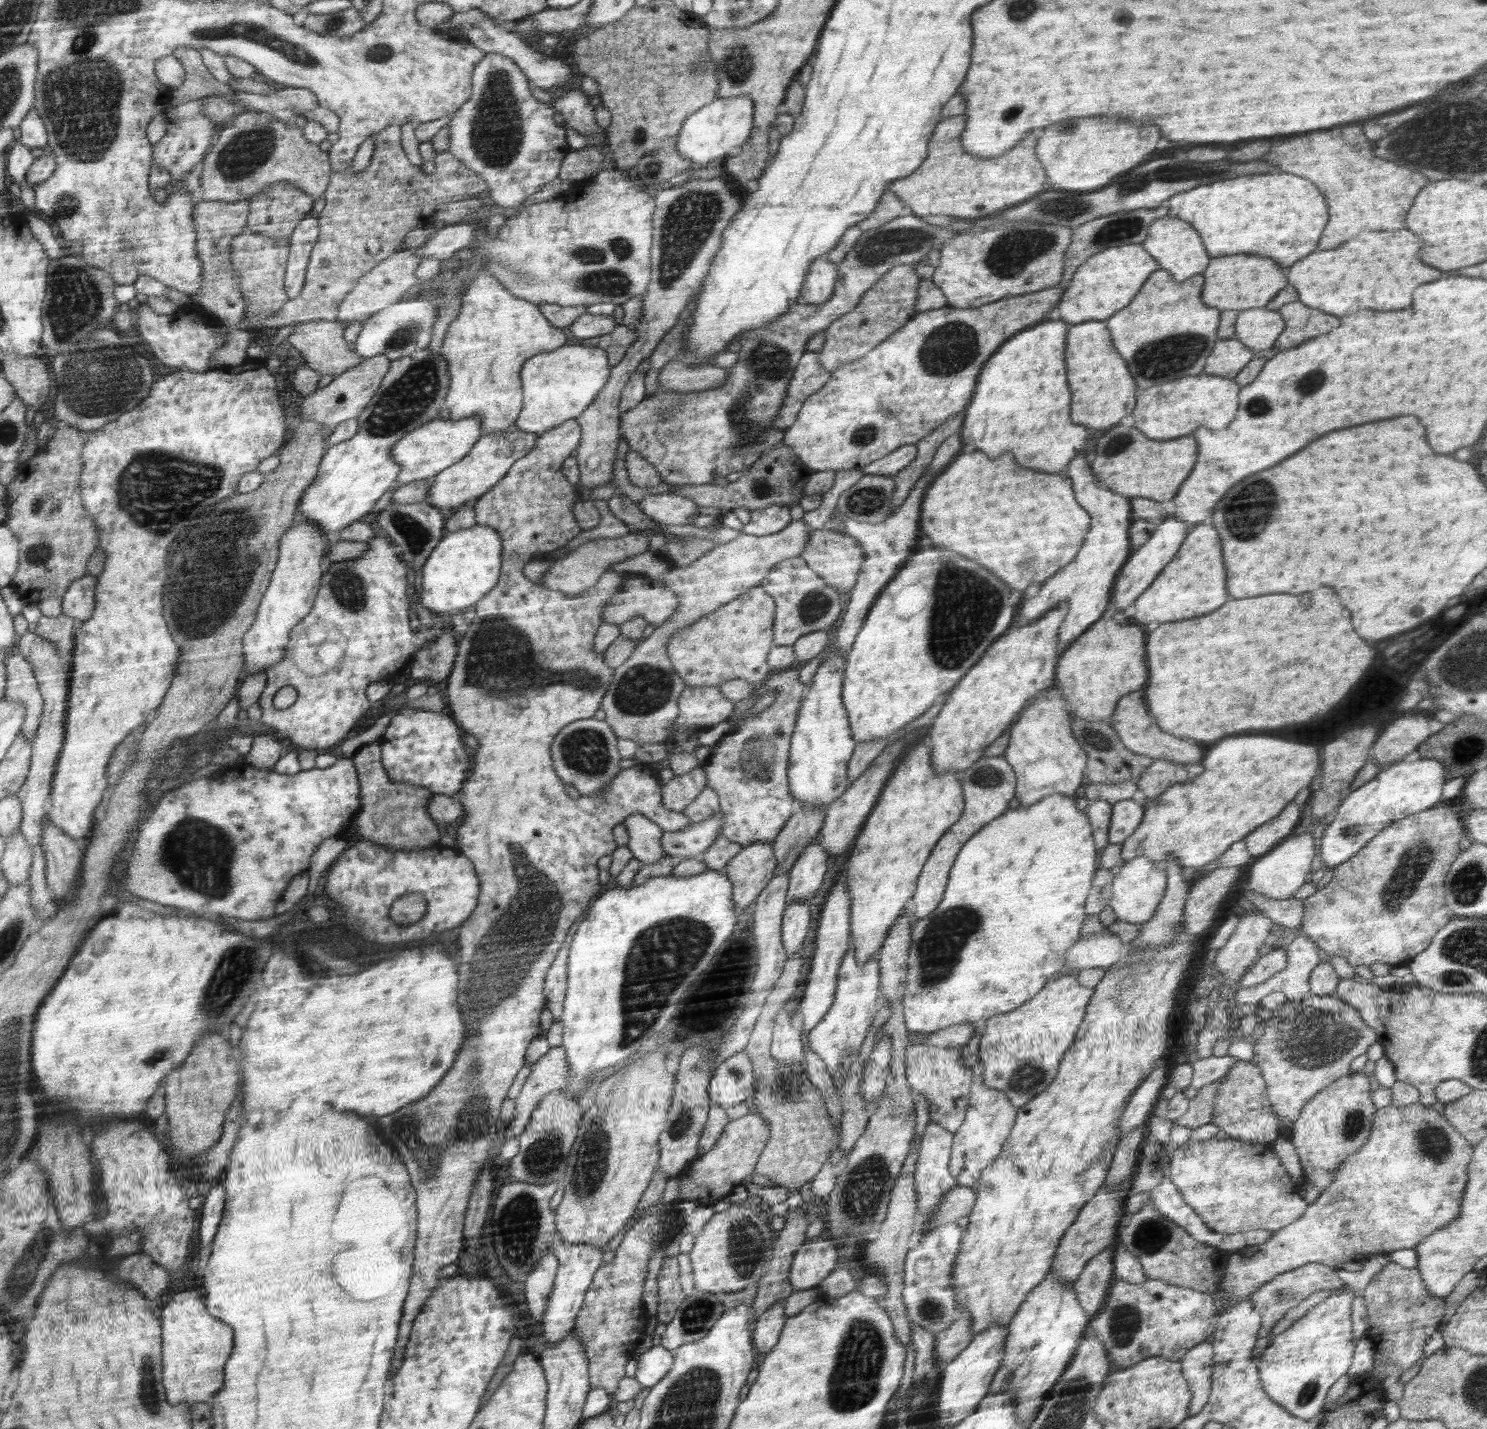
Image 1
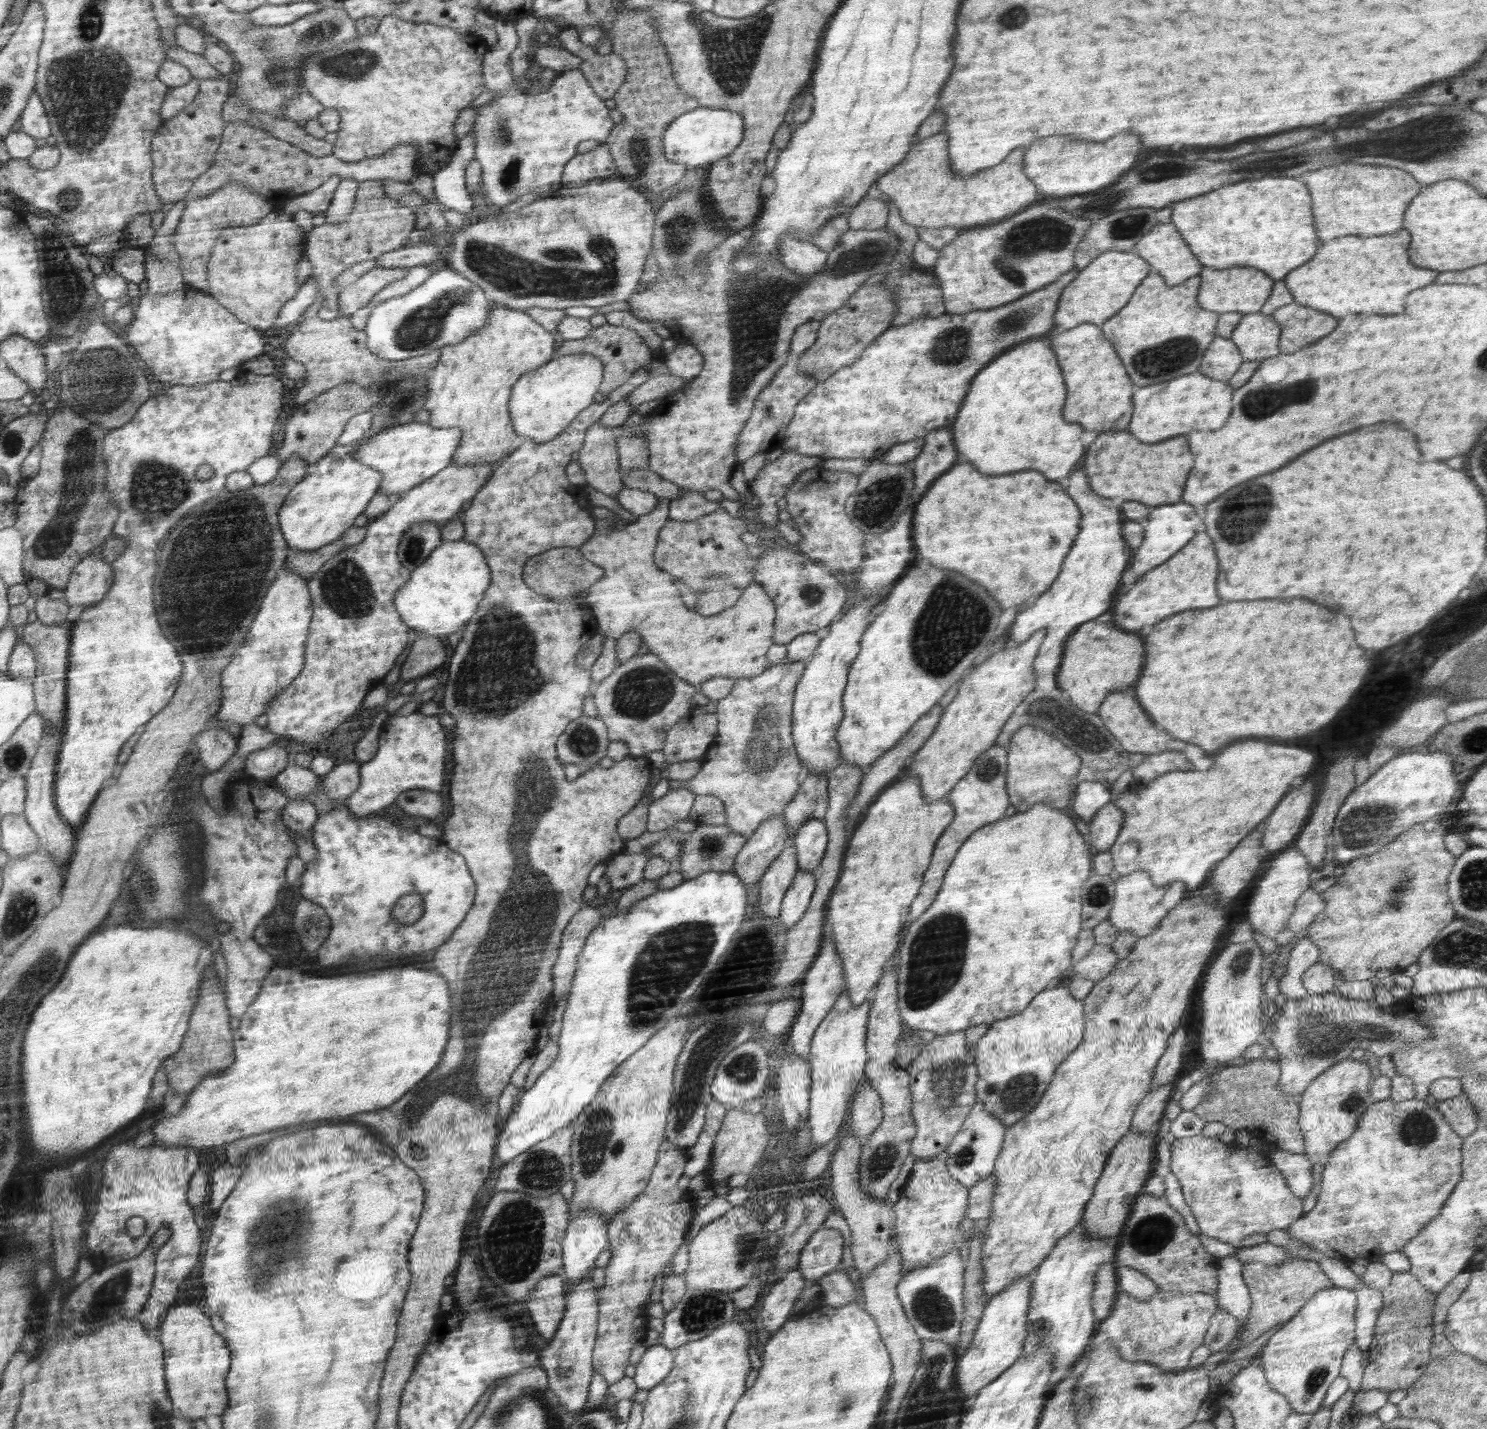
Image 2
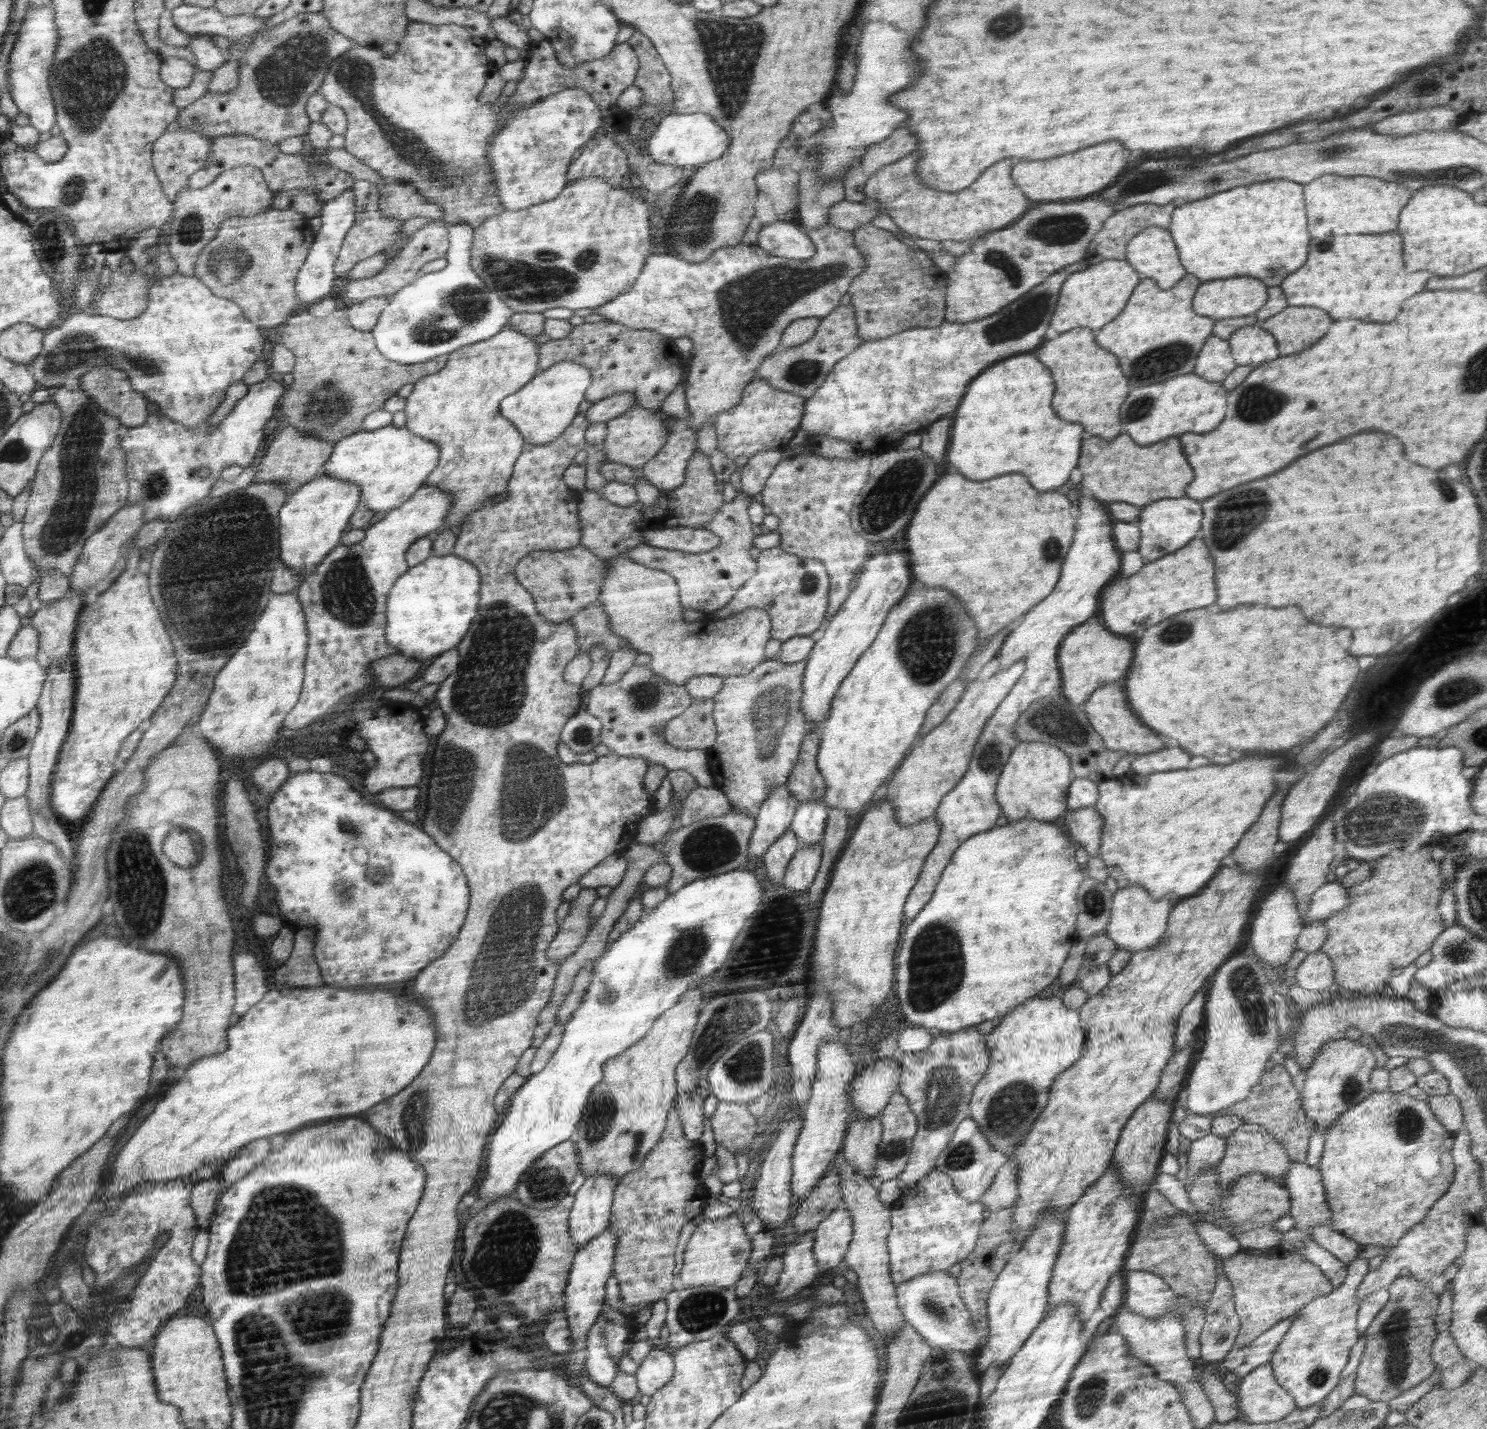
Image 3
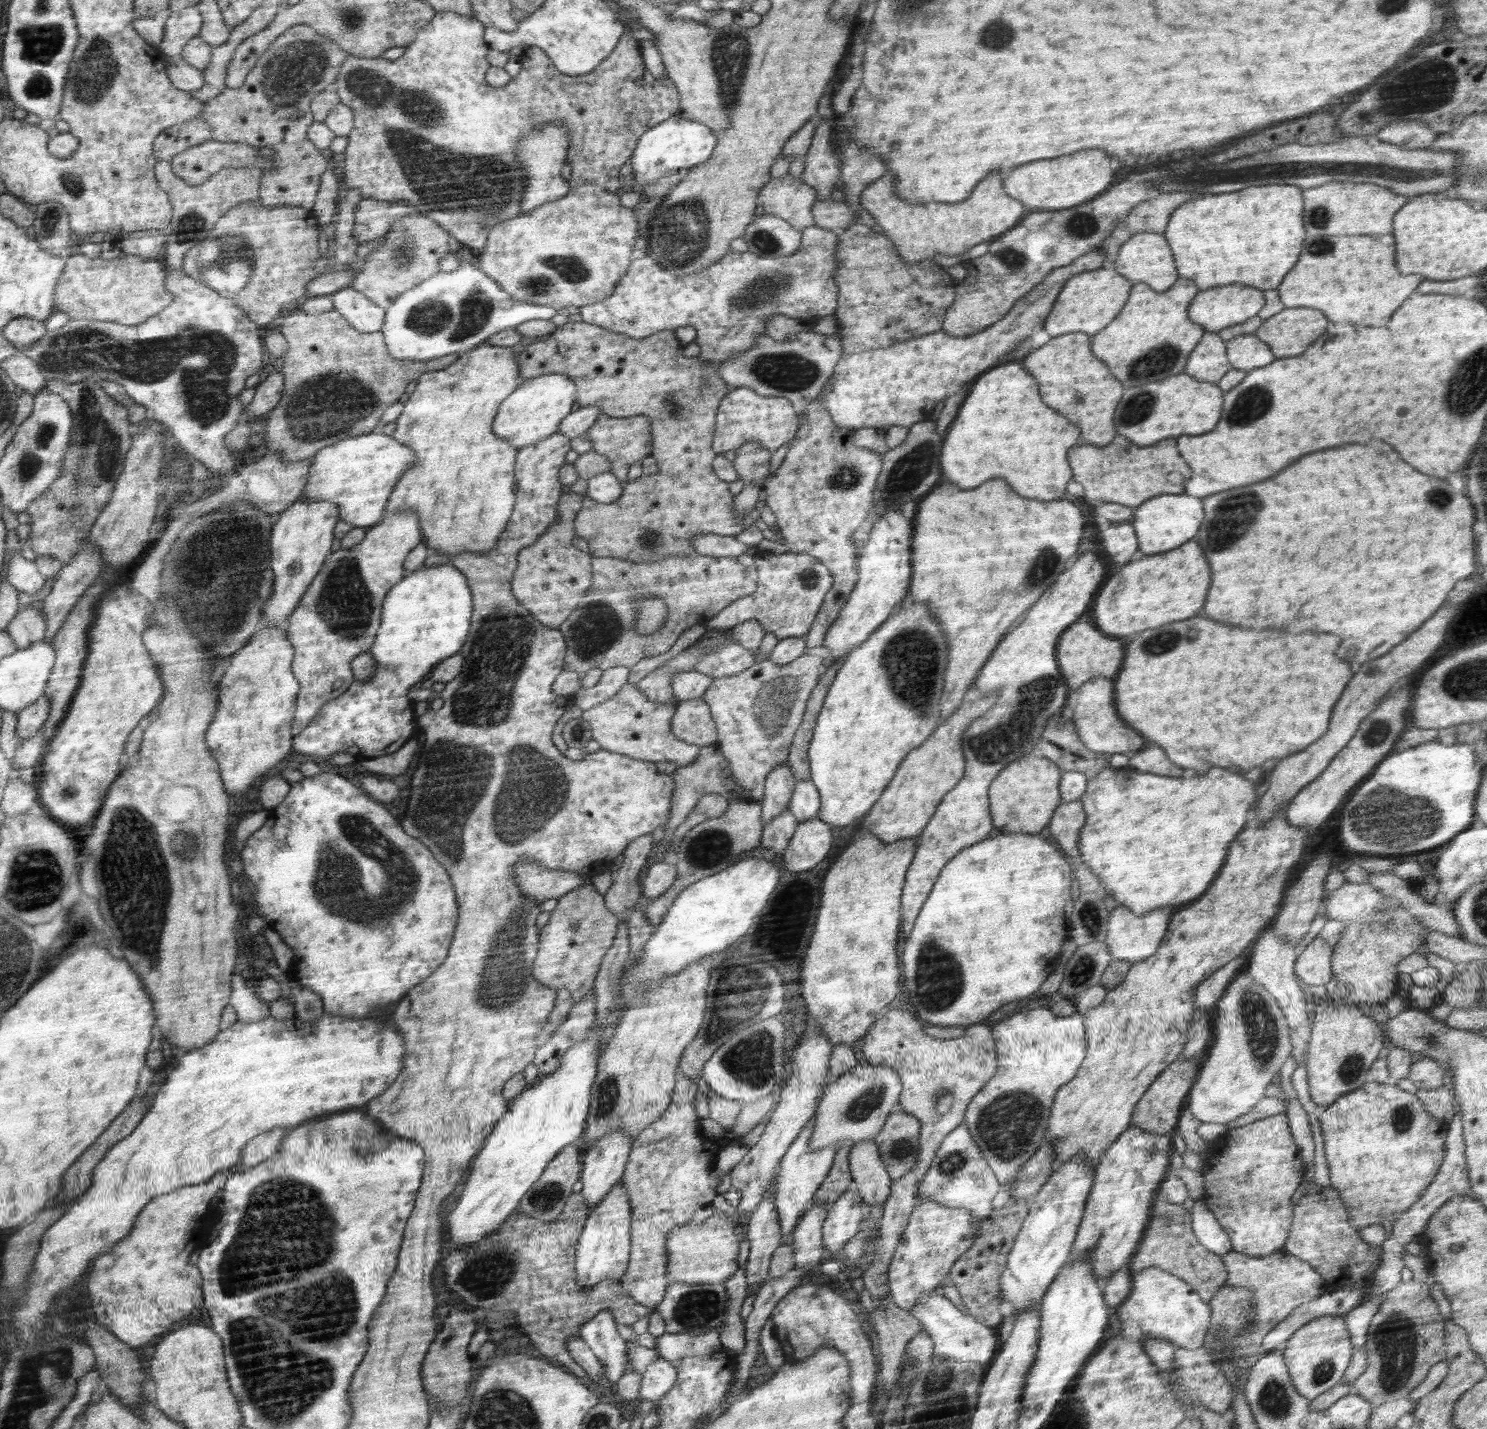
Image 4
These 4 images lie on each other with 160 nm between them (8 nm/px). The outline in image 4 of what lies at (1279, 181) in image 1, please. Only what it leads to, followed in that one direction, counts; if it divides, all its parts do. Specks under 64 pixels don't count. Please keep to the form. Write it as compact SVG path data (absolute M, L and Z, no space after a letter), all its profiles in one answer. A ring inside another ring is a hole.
M1269 184L1186 201L1170 215L1163 232L1179 277L1193 280L1200 291L1226 284L1277 289L1302 252L1302 192L1296 185Z

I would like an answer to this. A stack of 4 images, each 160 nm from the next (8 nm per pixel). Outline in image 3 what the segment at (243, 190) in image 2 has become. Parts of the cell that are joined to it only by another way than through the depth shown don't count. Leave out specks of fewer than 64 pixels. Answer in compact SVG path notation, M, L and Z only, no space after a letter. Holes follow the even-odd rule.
M244 165L224 171L207 187L185 188L178 192L173 200L174 214L170 218L165 232L169 235L168 253L178 265L178 273L186 277L196 277L199 256L203 254L211 240L215 238L224 221L233 216L253 217L272 208L274 193L259 168Z

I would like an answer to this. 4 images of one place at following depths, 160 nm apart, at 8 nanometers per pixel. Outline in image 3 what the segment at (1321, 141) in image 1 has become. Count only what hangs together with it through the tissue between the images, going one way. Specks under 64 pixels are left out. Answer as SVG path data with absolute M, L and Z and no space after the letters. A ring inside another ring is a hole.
M1324 174L1304 185L1304 200L1308 210L1308 230L1314 238L1342 234L1378 234L1392 232L1398 226L1398 216L1413 195L1406 186L1380 180L1374 176L1340 176Z

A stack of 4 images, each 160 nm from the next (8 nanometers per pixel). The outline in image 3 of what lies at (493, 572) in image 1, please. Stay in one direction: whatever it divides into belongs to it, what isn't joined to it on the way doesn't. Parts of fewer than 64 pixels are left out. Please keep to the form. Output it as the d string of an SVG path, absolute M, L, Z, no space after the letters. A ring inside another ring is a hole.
M450 553L446 556L430 556L424 562L411 567L411 570L400 576L398 582L395 583L396 588L392 588L392 596L388 596L388 644L397 650L397 654L403 654L408 658L419 660L419 662L428 662L433 658L442 655L443 652L457 647L462 642L464 635L467 634L472 619L477 615L479 610L479 594L480 594L480 575L478 569L470 560L464 560L462 556Z

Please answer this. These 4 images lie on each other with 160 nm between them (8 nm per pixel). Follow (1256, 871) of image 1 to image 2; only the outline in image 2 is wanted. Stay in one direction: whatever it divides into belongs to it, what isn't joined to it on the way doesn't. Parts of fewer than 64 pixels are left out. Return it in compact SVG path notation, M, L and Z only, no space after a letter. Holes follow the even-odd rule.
M1295 843L1283 851L1276 852L1276 857L1270 861L1270 866L1265 868L1264 876L1256 883L1256 890L1248 908L1247 920L1252 925L1253 932L1255 930L1275 940L1276 936L1287 928L1296 901L1311 886L1311 870L1308 861Z

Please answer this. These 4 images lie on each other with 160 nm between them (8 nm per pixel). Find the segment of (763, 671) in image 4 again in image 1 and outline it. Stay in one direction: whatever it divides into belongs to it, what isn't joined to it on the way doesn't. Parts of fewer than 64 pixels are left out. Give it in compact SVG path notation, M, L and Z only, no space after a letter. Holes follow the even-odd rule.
M799 666L769 672L769 675L761 682L760 688L754 684L753 689L756 689L756 696L752 695L744 700L739 700L732 716L741 716L748 712L768 690L777 692L774 702L762 712L746 715L736 722L736 726L719 740L716 752L702 763L706 775L706 788L719 794L719 808L723 812L721 834L743 847L760 842L772 843L779 836L782 828L786 826L787 820L801 808L798 800L792 800L792 796L790 796L790 783L787 775L792 734L794 734L801 701L804 698L803 691L807 689L804 683L800 683L798 673Z

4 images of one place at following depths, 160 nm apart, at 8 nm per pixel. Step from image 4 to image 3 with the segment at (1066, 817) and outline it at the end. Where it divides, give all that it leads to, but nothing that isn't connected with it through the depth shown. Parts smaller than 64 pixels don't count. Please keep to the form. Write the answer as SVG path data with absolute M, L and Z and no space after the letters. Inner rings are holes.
M1090 806L1075 811L1066 810L1061 818L1071 840L1081 844L1088 856L1096 857L1103 831L1103 816Z

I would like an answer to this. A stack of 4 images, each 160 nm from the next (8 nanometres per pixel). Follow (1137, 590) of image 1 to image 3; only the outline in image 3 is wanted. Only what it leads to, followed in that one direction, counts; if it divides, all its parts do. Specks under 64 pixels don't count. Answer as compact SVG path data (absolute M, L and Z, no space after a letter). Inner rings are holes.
M1186 495L1178 500L1151 502L1142 508L1142 514L1139 516L1138 525L1142 540L1139 542L1138 554L1144 558L1144 562L1152 562L1178 551L1196 536L1196 532L1200 530L1200 520L1202 520L1200 502Z

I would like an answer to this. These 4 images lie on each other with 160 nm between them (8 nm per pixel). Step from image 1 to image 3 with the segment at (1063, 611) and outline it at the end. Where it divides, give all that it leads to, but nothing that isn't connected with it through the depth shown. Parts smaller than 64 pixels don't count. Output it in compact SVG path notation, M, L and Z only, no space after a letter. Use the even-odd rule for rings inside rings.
M1019 660L984 682L969 681L963 698L947 716L945 723L932 729L929 735L921 739L921 744L906 756L904 764L898 768L883 791L886 801L892 802L898 809L899 824L916 824L934 815L944 796L949 795L958 786L969 768L974 746L982 734L982 729L988 724L987 720L1018 682L1024 669L1025 662Z

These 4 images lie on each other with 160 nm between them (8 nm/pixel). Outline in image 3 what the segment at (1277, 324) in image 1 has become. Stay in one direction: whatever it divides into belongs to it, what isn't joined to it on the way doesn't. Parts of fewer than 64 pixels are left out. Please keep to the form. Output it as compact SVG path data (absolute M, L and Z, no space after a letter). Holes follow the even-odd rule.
M1260 323L1240 328L1227 341L1235 362L1240 366L1255 368L1279 357L1275 336L1264 330Z

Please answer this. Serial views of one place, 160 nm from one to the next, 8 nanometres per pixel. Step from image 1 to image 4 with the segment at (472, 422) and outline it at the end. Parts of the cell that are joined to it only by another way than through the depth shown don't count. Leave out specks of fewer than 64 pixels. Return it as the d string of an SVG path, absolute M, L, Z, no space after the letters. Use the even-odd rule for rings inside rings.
M377 429L323 448L313 456L309 482L299 496L307 502L330 500L339 505L340 520L352 527L370 528L385 517L387 504L400 478L418 461L414 449Z

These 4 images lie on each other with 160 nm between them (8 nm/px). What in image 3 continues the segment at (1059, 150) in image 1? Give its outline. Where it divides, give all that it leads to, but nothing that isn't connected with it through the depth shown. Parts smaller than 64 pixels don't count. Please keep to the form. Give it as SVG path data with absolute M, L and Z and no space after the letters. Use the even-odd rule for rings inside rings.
M1108 140L1090 148L1084 148L1080 152L1058 156L1058 158L1046 158L1044 160L1016 160L1011 170L1014 184L1030 200L1028 208L1034 208L1042 202L1062 202L1062 200L1078 200L1084 196L1090 196L1092 192L1104 190L1122 175L1124 168L1130 168L1128 152L1124 146L1116 140Z

